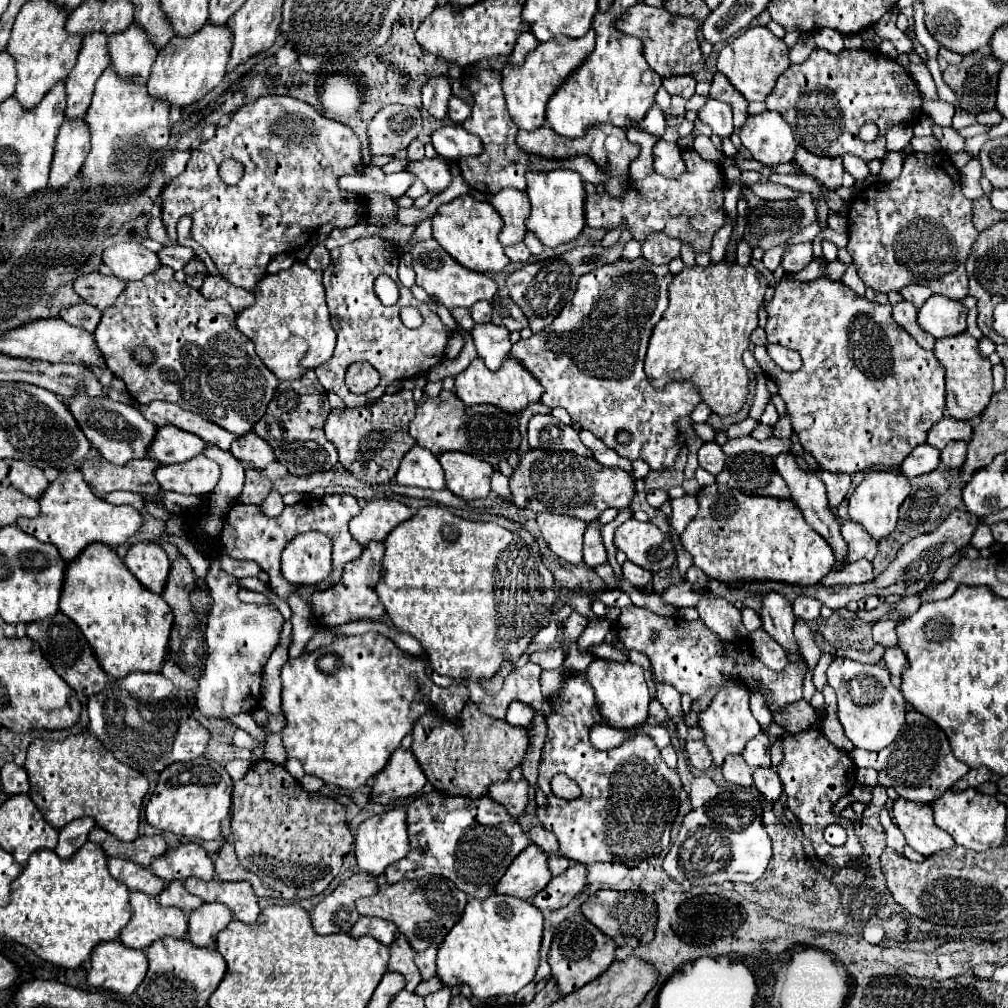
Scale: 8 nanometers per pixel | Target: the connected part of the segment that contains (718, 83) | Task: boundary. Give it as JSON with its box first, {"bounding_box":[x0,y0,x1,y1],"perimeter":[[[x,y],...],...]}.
{"bounding_box":[710,73,748,129],"perimeter":[[[714,73],[714,79],[712,79],[712,89],[710,89],[710,97],[712,99],[718,99],[718,101],[724,101],[732,107],[734,111],[734,127],[740,129],[746,121],[746,107],[748,103],[744,103],[744,99],[740,99],[740,93],[732,87],[732,83],[728,83],[728,79],[724,79],[724,75]]]}

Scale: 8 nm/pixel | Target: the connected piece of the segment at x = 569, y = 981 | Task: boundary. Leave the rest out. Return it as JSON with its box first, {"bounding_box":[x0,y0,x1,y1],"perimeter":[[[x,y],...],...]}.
{"bounding_box":[548,905,616,995],"perimeter":[[[570,905],[570,915],[556,927],[552,947],[548,953],[548,963],[552,967],[552,975],[562,991],[562,995],[572,993],[574,989],[584,987],[586,983],[594,981],[602,975],[614,961],[616,943],[612,937],[604,935],[596,925],[592,925],[580,911],[580,905]]]}

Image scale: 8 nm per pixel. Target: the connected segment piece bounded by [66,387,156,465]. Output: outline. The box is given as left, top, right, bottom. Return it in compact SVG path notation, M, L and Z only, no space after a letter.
M80 387L80 391L76 391L76 395L72 395L66 401L66 407L74 415L78 427L84 431L86 439L96 449L100 449L102 457L108 459L110 463L124 465L130 459L146 457L146 447L148 447L148 443L152 443L152 435L156 431L156 425L146 421L142 417L142 413L138 409L134 409L132 405L116 403L106 397L90 397L86 393L86 389Z

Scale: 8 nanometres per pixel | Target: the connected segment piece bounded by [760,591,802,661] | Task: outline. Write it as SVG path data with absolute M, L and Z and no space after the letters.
M768 591L766 595L762 595L760 617L762 617L764 631L774 641L778 641L784 649L788 649L790 661L802 659L798 645L794 641L794 635L792 635L792 627L796 623L792 603L788 603L788 599L784 599L784 595L780 595L778 591Z

